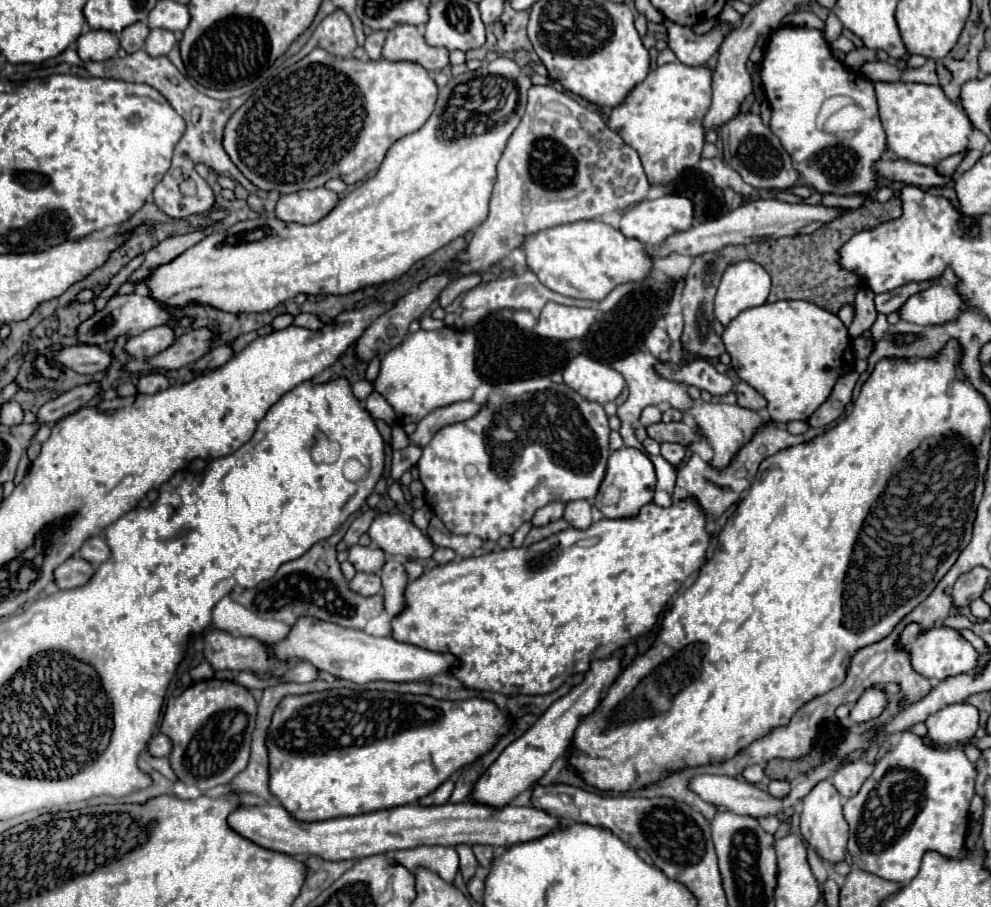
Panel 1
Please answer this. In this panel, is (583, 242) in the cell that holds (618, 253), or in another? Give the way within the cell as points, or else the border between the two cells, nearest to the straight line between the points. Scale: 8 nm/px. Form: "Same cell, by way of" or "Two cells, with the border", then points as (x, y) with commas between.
Same cell, by way of (600, 242)

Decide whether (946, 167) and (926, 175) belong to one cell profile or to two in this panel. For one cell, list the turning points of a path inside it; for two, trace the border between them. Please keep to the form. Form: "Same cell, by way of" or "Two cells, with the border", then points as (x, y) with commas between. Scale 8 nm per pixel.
Two cells, with the border (936, 166), (937, 172), (941, 176), (950, 177), (952, 179)

